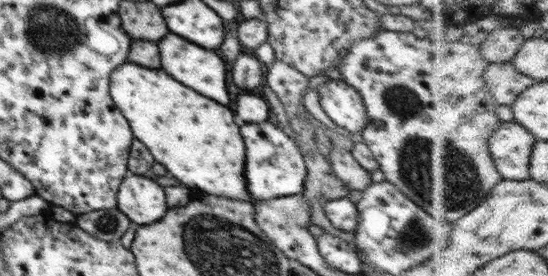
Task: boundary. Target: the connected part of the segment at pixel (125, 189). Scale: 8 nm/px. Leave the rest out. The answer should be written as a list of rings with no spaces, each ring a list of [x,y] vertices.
[[[128,174],[119,185],[117,208],[137,226],[160,221],[168,207],[164,191],[147,175]]]

